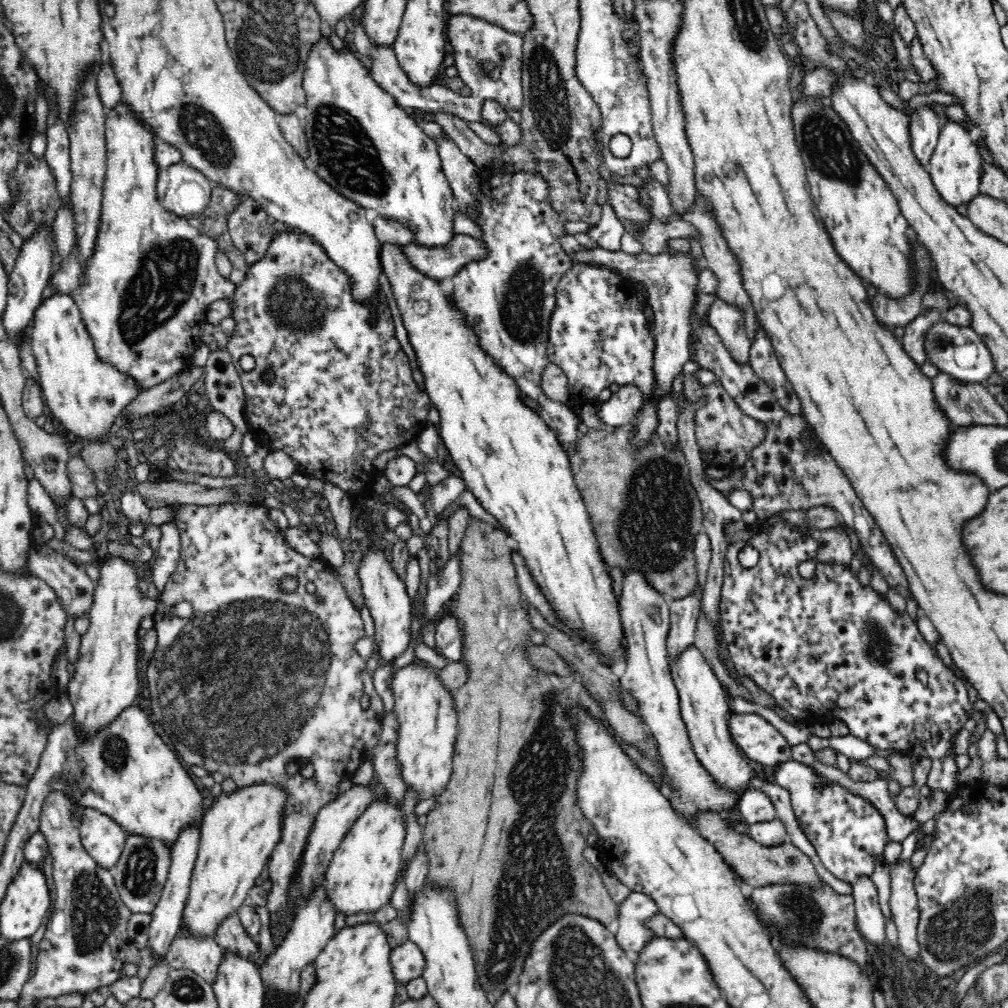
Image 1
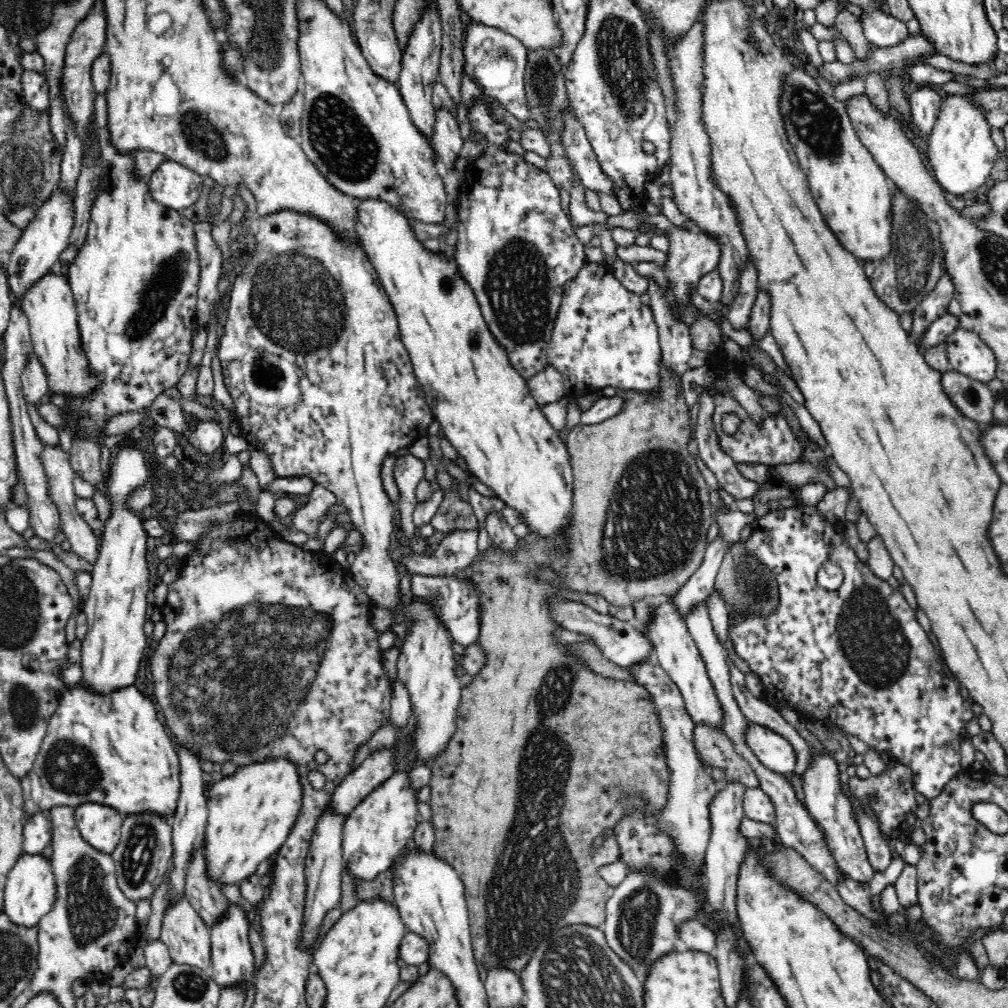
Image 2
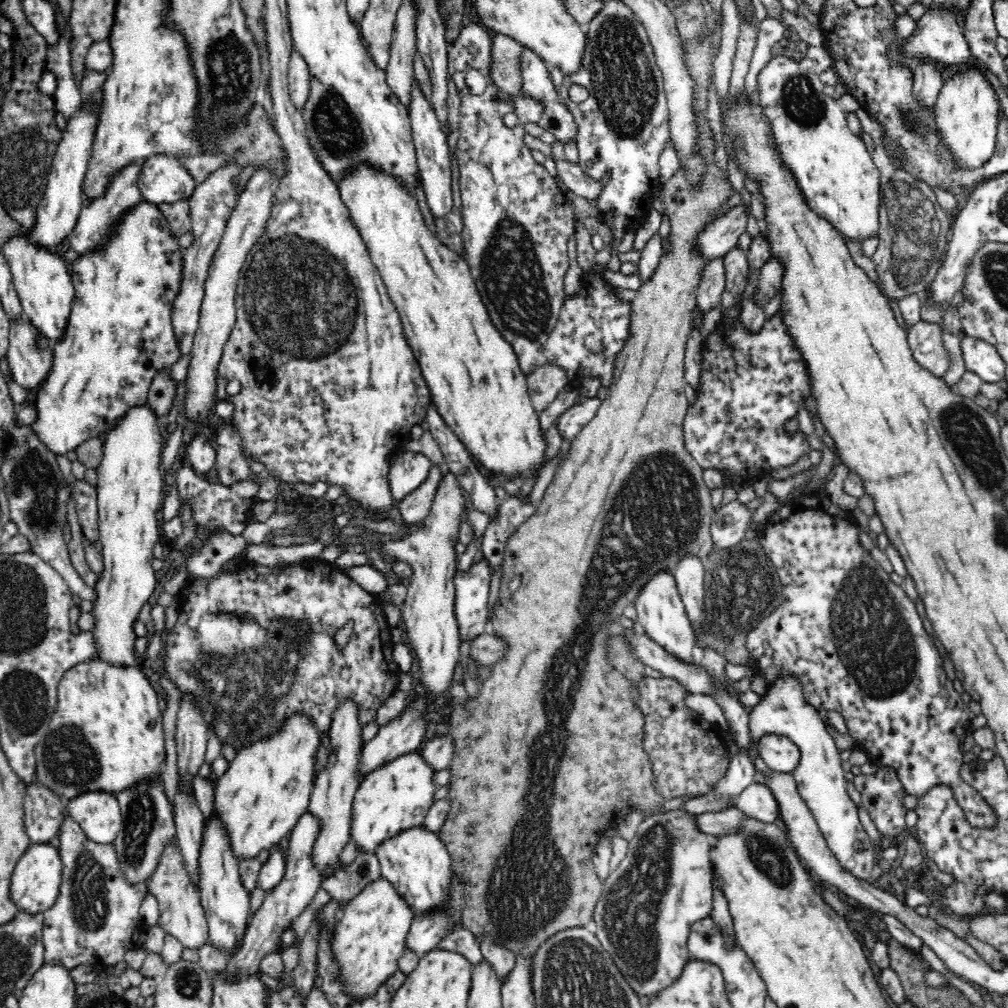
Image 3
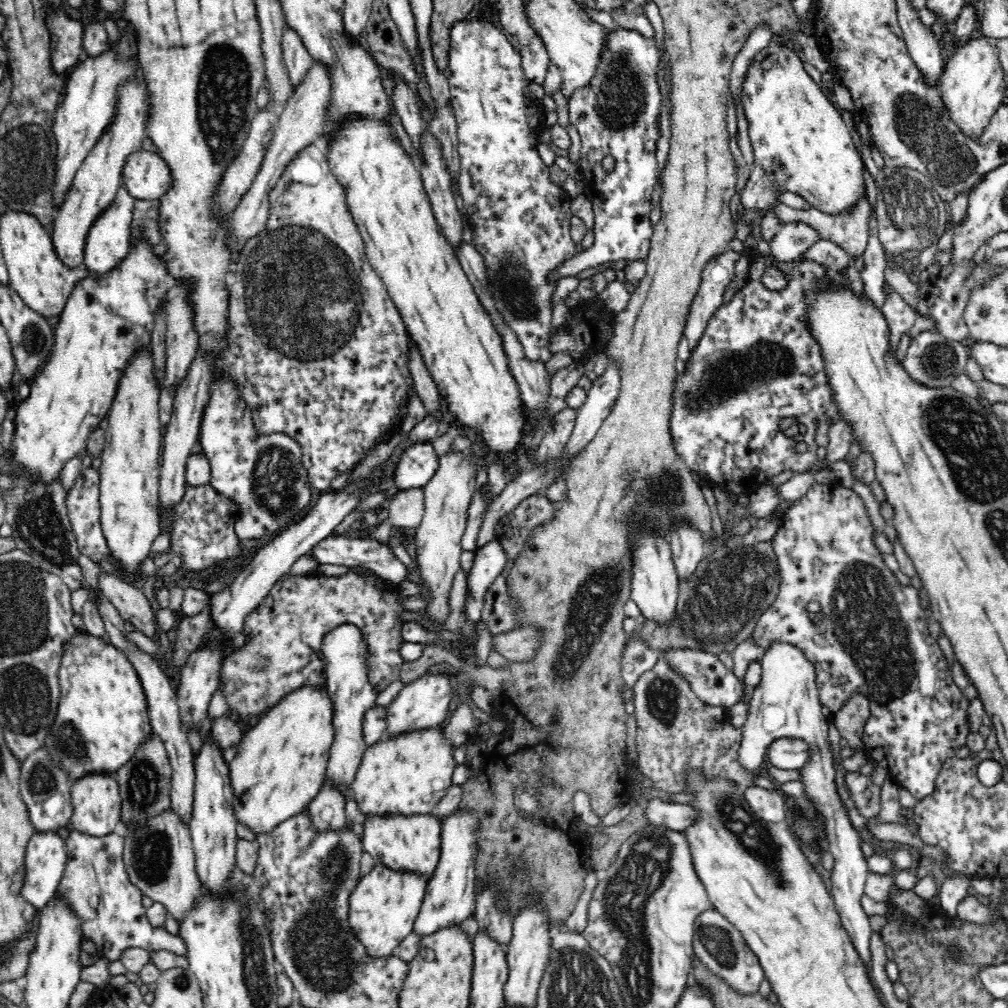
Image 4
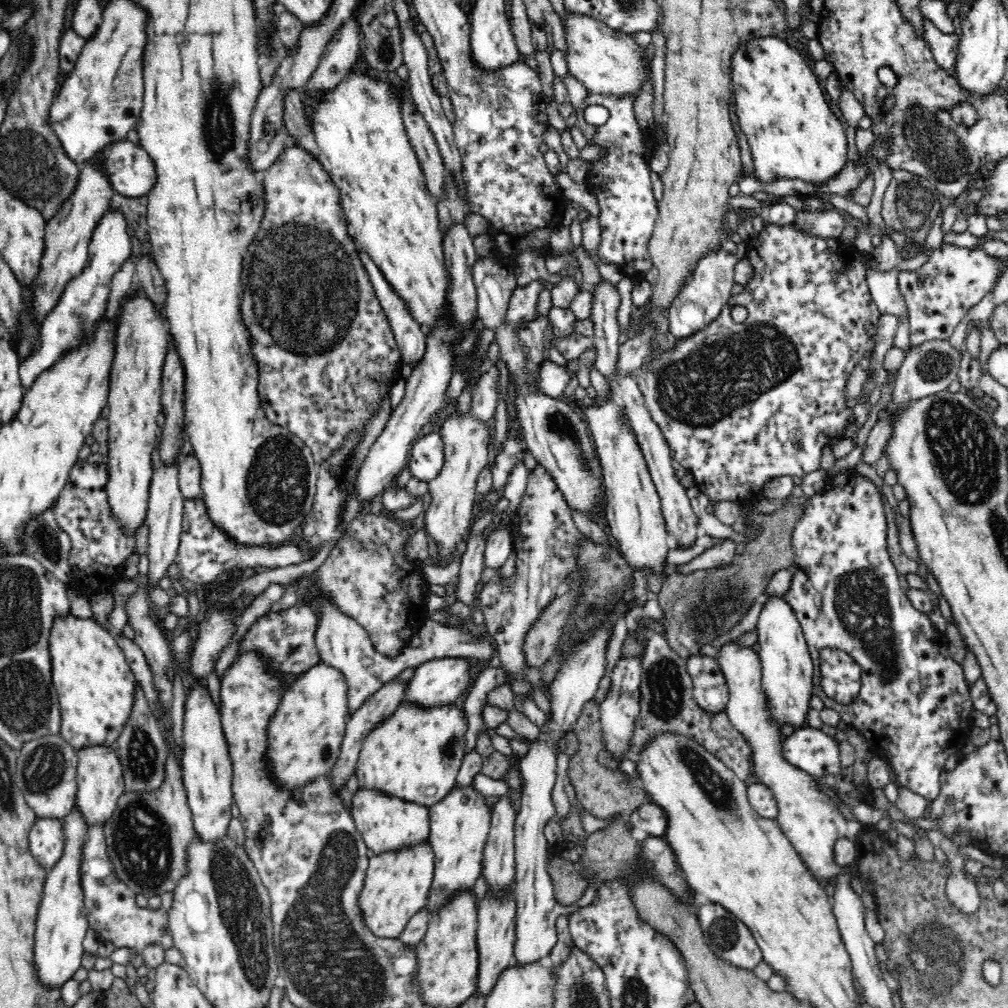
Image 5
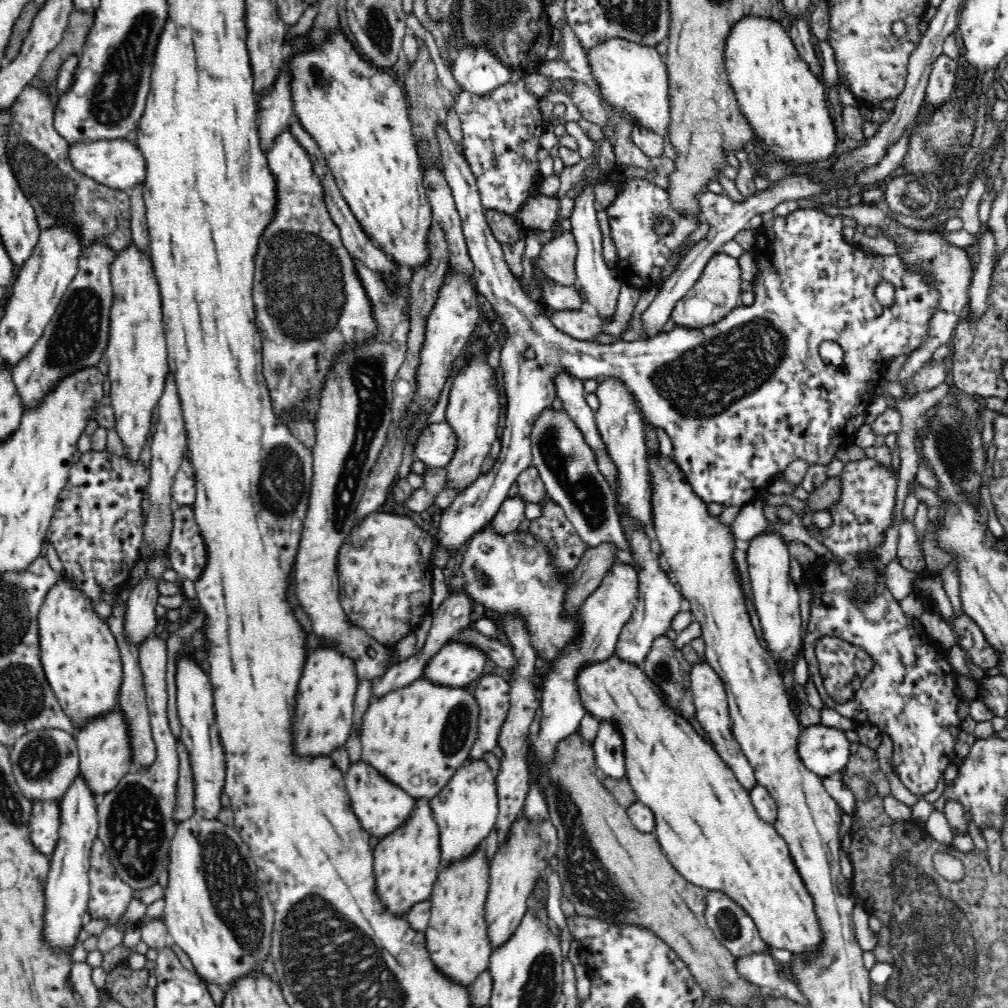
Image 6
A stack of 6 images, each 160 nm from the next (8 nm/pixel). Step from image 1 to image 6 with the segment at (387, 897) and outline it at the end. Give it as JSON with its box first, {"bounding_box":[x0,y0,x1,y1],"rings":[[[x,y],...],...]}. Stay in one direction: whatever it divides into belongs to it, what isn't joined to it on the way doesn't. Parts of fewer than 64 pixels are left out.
{"bounding_box":[361,674,480,799],"rings":[[[421,674],[408,684],[369,700],[362,720],[361,756],[380,773],[384,773],[392,783],[400,785],[410,797],[431,799],[440,794],[441,788],[444,788],[456,768],[470,756],[470,750],[478,738],[478,722],[480,703],[473,685],[470,689],[470,685],[465,688],[436,683]]]}

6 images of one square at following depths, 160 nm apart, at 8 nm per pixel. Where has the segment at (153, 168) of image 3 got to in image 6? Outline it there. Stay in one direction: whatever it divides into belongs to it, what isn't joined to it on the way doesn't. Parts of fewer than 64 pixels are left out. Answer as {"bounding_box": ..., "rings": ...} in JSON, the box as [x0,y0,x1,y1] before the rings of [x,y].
{"bounding_box":[67,139,146,191],"rings":[[[124,139],[72,141],[67,146],[69,162],[80,175],[88,177],[109,188],[126,191],[145,180],[146,167],[144,157],[135,143]]]}

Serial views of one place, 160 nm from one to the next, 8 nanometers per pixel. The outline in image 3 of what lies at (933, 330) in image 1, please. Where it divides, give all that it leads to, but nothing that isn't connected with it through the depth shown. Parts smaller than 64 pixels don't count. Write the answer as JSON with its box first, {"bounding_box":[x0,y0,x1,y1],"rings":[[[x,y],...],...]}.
{"bounding_box":[960,335,1004,382],"rings":[[[962,335],[960,348],[966,371],[974,372],[983,382],[998,382],[1004,378],[1004,361],[996,347],[984,340]]]}

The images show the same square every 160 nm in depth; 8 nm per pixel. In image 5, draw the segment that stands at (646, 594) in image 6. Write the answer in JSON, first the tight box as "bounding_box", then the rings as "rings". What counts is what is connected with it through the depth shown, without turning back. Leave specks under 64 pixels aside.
{"bounding_box":[599,660,641,758],"rings":[[[620,660],[618,665],[613,669],[611,674],[612,686],[610,692],[599,705],[600,722],[603,730],[603,741],[605,742],[605,750],[612,752],[614,758],[625,758],[629,751],[630,736],[634,730],[634,718],[638,716],[641,706],[639,703],[639,686],[641,683],[639,660]]]}

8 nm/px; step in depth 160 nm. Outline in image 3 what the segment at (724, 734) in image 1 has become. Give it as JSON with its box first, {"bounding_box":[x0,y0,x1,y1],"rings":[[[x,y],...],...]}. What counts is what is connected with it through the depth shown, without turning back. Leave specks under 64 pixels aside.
{"bounding_box":[634,571,697,663],"rings":[[[668,571],[656,572],[655,575],[644,585],[644,588],[641,588],[640,596],[634,601],[637,610],[636,625],[676,660],[695,663],[692,652],[697,646],[697,638],[679,596],[675,577]]]}

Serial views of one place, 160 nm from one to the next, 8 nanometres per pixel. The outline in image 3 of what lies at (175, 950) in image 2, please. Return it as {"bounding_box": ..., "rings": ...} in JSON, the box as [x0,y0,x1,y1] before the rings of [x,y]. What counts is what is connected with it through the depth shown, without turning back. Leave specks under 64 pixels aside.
{"bounding_box":[147,843,209,949],"rings":[[[168,843],[164,848],[155,871],[148,876],[147,889],[157,898],[159,904],[157,924],[162,931],[166,935],[174,936],[184,948],[201,949],[201,946],[207,943],[209,928],[204,907],[201,904],[201,895],[184,869],[182,853],[174,845]]]}

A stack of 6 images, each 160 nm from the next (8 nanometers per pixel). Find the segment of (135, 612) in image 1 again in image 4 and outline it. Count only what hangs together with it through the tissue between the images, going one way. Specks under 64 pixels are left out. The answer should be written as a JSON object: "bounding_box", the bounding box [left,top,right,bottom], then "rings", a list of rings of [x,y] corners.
{"bounding_box":[99,347,164,585],"rings":[[[146,347],[136,348],[136,354],[132,360],[128,360],[128,366],[124,368],[123,377],[119,380],[117,393],[108,411],[108,428],[104,430],[105,442],[101,452],[101,466],[99,476],[99,505],[101,514],[101,527],[109,550],[113,552],[117,574],[124,583],[137,585],[145,575],[141,571],[141,564],[151,558],[152,545],[161,532],[161,520],[159,518],[159,482],[160,482],[160,448],[164,427],[159,419],[158,396],[160,386],[156,384],[154,365],[152,365],[152,353]]]}

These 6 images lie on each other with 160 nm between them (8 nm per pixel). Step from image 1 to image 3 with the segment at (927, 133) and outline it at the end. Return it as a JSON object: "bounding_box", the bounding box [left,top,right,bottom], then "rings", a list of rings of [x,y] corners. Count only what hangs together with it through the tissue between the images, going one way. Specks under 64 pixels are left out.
{"bounding_box":[912,61,944,110],"rings":[[[930,61],[922,62],[914,70],[912,95],[924,108],[935,110],[938,93],[943,85],[944,74],[943,67]]]}

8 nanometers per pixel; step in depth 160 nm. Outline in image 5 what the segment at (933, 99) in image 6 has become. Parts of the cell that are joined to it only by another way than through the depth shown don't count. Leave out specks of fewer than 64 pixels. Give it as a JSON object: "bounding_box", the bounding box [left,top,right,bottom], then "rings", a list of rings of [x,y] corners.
{"bounding_box":[924,19,961,72],"rings":[[[924,19],[925,40],[931,49],[934,59],[940,68],[951,72],[957,62],[957,48],[961,36],[955,32],[946,34],[932,24],[932,21]]]}

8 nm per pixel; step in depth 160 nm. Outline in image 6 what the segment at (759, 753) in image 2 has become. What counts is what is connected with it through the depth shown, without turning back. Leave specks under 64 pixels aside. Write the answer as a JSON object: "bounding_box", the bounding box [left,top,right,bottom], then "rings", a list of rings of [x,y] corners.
{"bounding_box":[798,725,851,777],"rings":[[[824,725],[806,727],[798,740],[798,755],[810,771],[828,777],[839,772],[851,758],[846,731]]]}

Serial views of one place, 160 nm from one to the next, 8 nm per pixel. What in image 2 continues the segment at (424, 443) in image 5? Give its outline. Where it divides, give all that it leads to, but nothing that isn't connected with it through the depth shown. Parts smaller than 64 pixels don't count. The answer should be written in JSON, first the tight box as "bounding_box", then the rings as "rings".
{"bounding_box":[393,453,424,542],"rings":[[[408,453],[397,457],[393,466],[393,477],[400,491],[399,510],[402,515],[401,536],[404,541],[411,542],[415,538],[415,526],[413,524],[414,508],[417,501],[415,490],[418,482],[424,479],[424,462],[416,456]]]}

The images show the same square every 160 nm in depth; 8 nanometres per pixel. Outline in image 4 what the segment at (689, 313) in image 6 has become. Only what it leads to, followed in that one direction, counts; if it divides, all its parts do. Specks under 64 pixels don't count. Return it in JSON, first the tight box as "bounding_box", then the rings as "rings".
{"bounding_box":[677,249,744,363],"rings":[[[727,249],[718,256],[712,258],[706,263],[701,274],[701,283],[692,301],[690,307],[690,314],[688,314],[688,321],[686,323],[681,341],[677,348],[677,358],[682,360],[683,363],[687,363],[687,360],[691,358],[691,352],[695,348],[696,344],[700,340],[700,337],[704,334],[706,325],[712,319],[714,312],[722,305],[724,300],[724,292],[728,288],[728,284],[734,278],[734,264],[744,252],[734,252],[731,249]]]}

